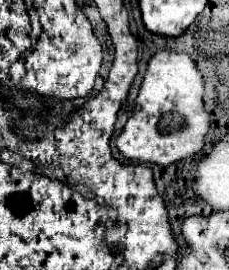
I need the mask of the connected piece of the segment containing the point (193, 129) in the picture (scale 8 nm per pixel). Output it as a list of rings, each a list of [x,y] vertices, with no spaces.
[[[157,51],[147,65],[131,117],[115,145],[129,161],[167,167],[203,149],[209,115],[203,109],[203,77],[187,53]]]

